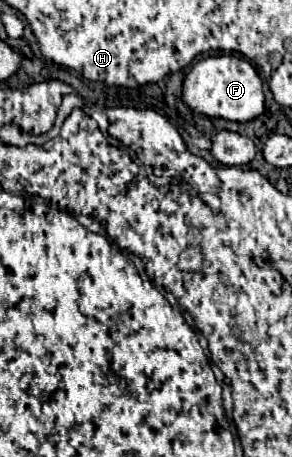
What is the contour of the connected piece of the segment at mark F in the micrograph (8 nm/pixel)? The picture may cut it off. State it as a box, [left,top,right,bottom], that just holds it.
[183,55,265,123]

